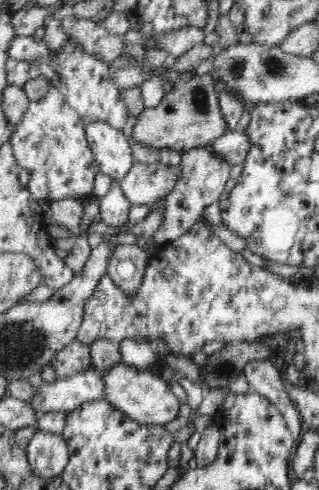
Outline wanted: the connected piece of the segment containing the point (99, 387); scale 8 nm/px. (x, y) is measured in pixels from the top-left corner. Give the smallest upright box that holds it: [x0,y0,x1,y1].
[29,369,105,414]

